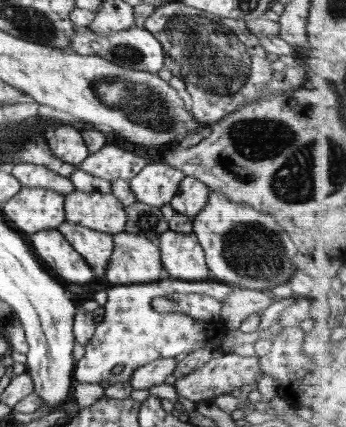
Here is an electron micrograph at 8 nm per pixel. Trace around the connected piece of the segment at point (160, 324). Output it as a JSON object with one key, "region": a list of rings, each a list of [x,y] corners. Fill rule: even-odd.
{"region":[[[158,283],[146,285],[118,285],[108,289],[108,301],[104,304],[104,315],[96,325],[92,338],[85,346],[85,354],[75,362],[73,379],[78,382],[100,384],[128,382],[135,369],[158,358],[175,358],[183,351],[193,352],[198,348],[214,350],[221,347],[227,333],[224,325],[219,330],[217,343],[206,343],[208,322],[195,320],[178,312],[159,312],[151,305],[158,297],[168,297],[168,293]],[[114,367],[122,367],[120,373],[113,373]]]}

